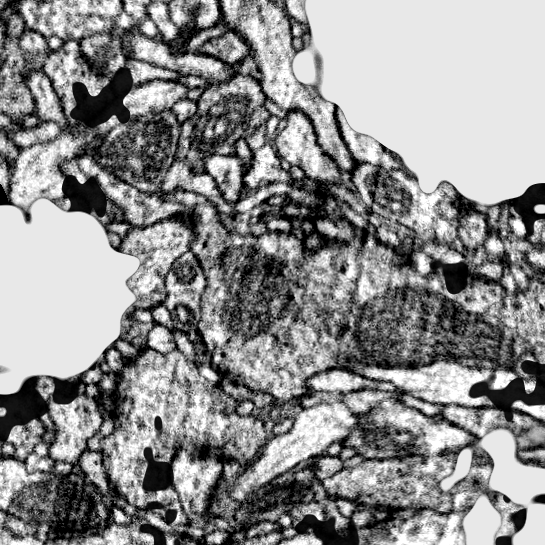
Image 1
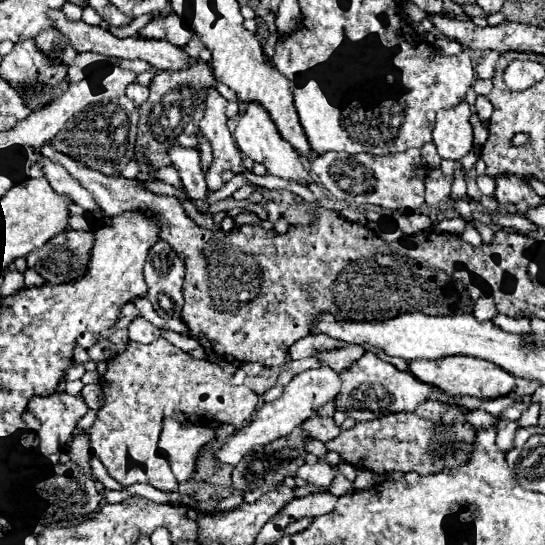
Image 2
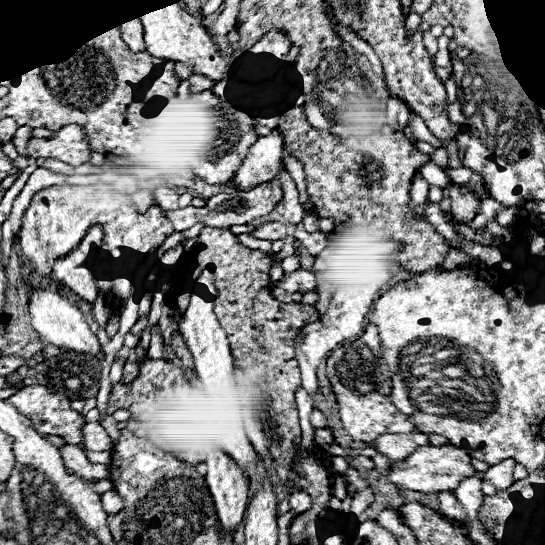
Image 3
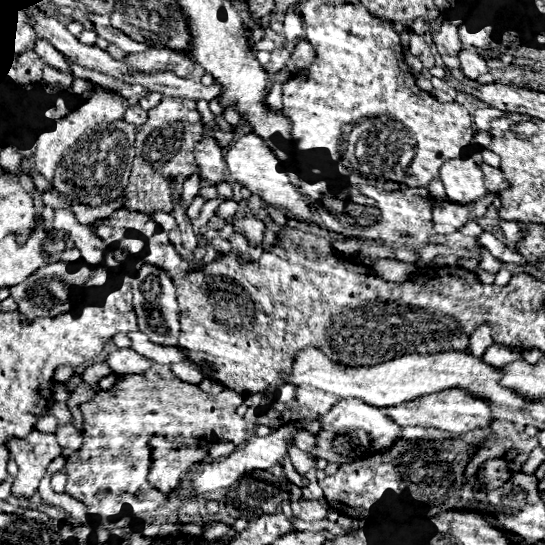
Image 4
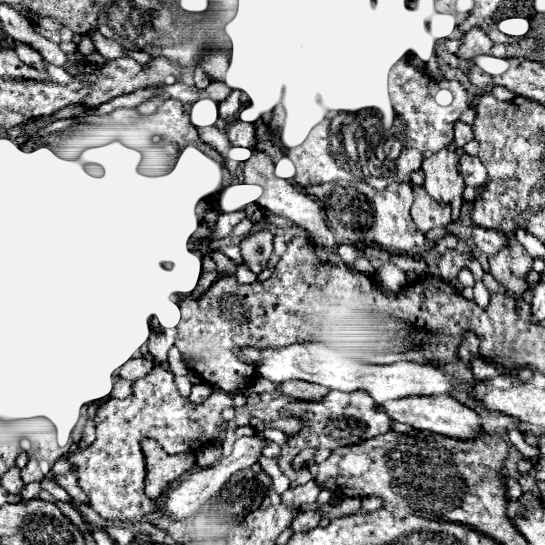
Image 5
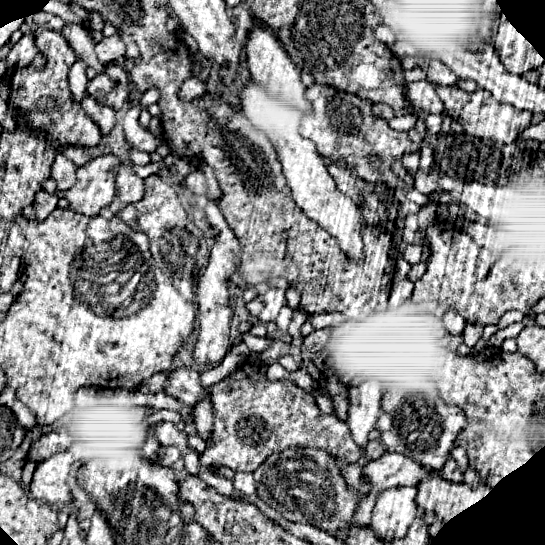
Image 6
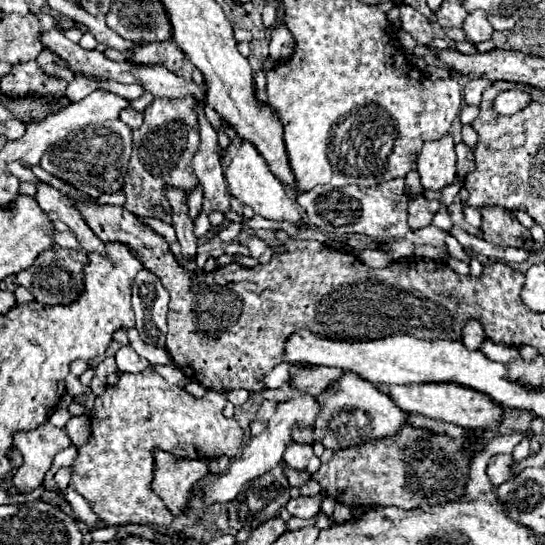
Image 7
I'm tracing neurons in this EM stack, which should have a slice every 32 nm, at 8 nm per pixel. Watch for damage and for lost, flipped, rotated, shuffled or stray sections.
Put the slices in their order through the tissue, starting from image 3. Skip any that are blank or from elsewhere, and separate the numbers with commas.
3, 6, 5, 4, 7, 2, 1

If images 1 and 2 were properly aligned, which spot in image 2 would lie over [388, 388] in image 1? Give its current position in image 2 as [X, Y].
[365, 345]

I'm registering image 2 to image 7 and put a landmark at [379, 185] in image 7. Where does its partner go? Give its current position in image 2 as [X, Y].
[394, 156]

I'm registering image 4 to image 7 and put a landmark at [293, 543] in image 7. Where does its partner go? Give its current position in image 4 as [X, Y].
[296, 544]

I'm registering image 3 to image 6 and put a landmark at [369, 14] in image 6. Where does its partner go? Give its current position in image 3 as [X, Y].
[120, 524]

